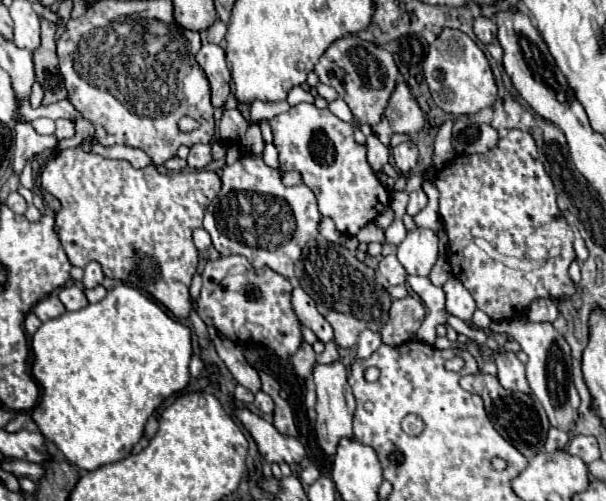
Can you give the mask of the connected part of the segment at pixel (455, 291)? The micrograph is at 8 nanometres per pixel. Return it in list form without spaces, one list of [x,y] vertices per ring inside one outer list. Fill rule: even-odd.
[[[450,277],[442,289],[446,293],[446,311],[468,323],[472,319],[472,313],[476,311],[476,303],[470,291],[456,277]]]

